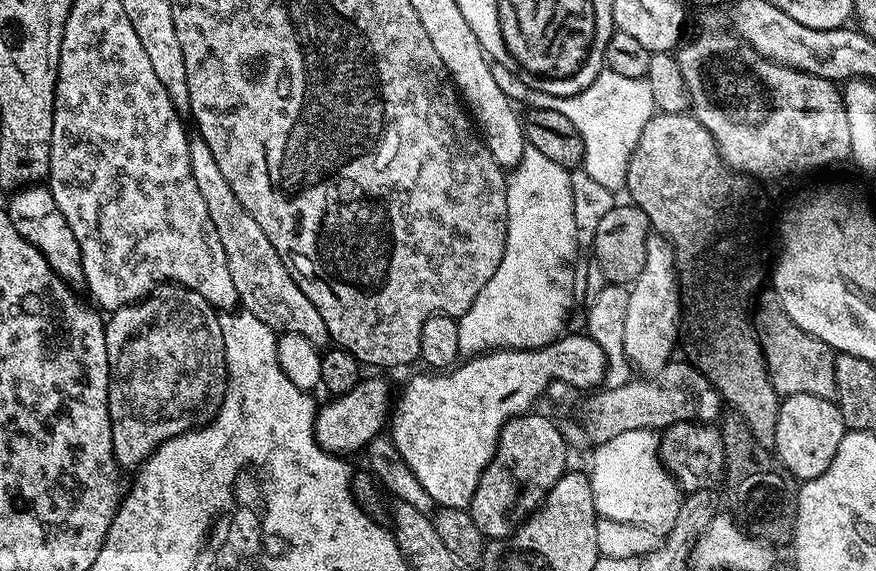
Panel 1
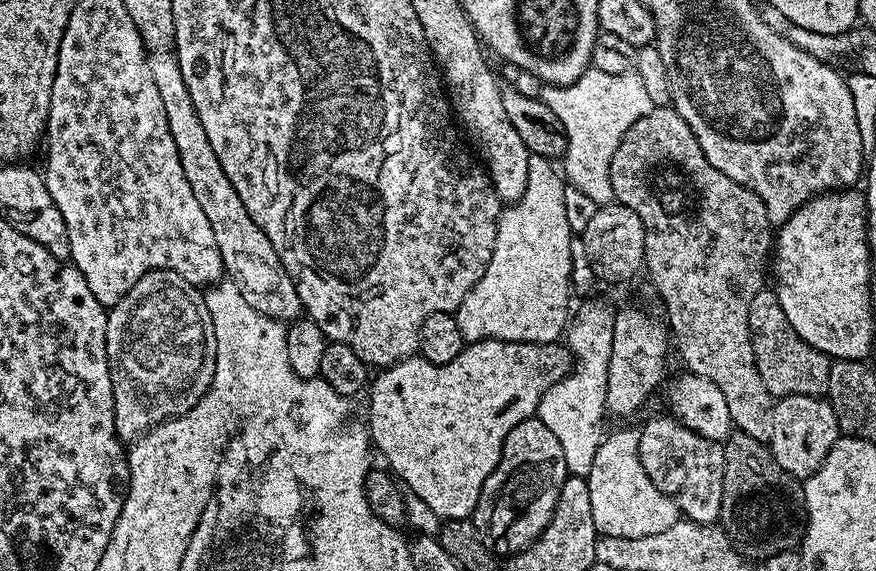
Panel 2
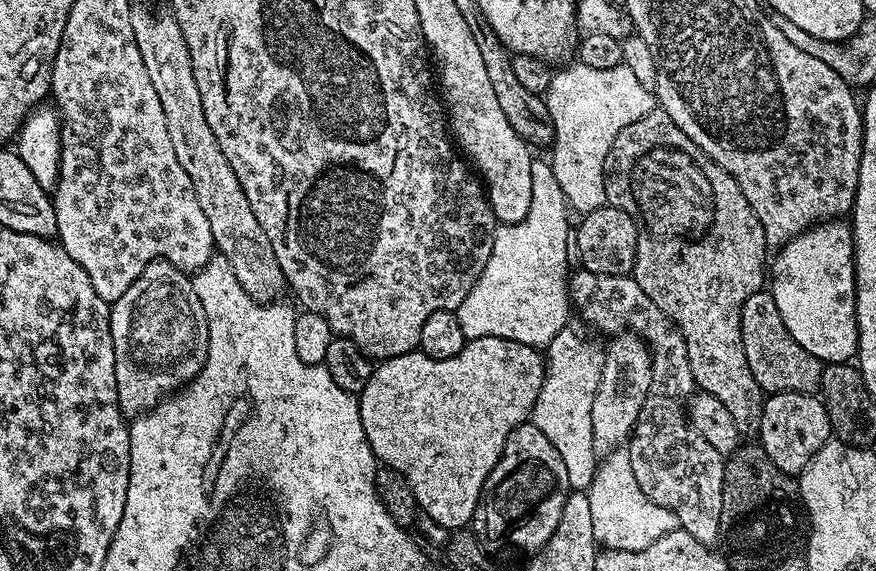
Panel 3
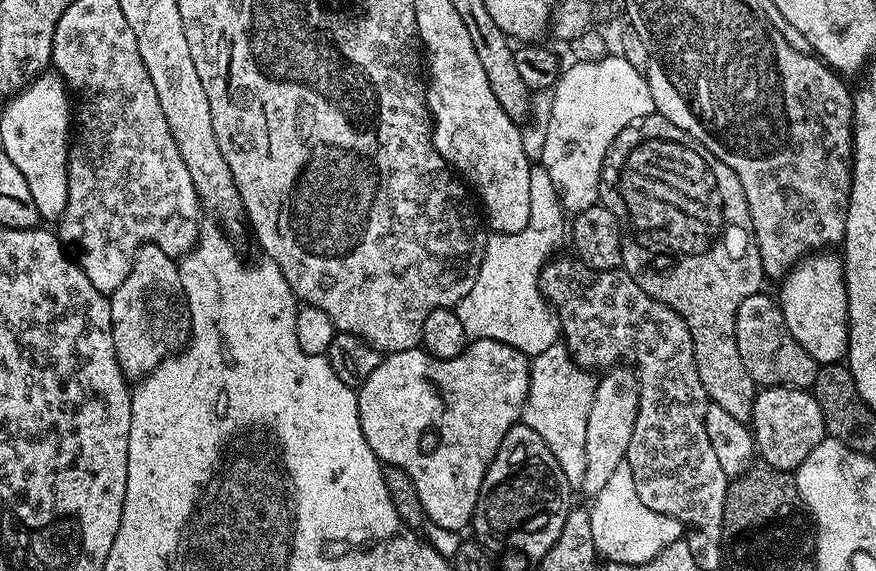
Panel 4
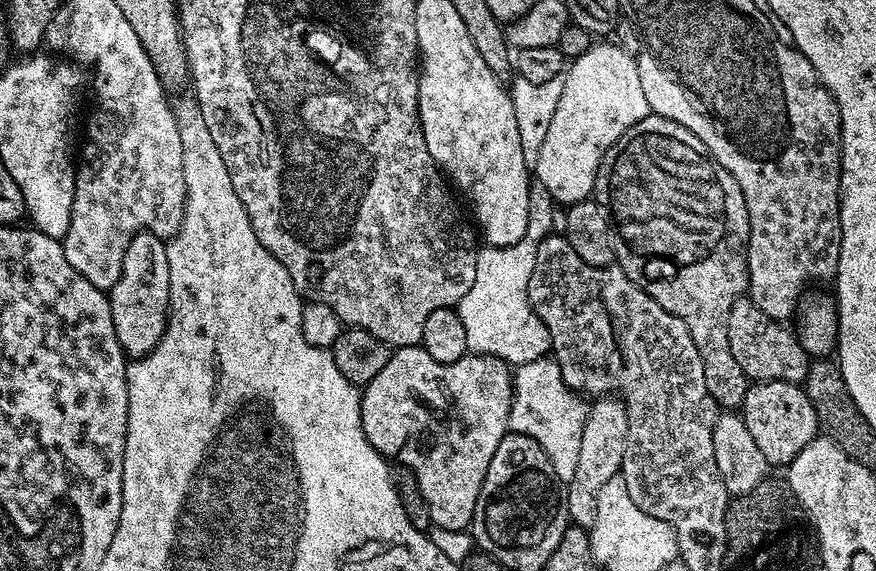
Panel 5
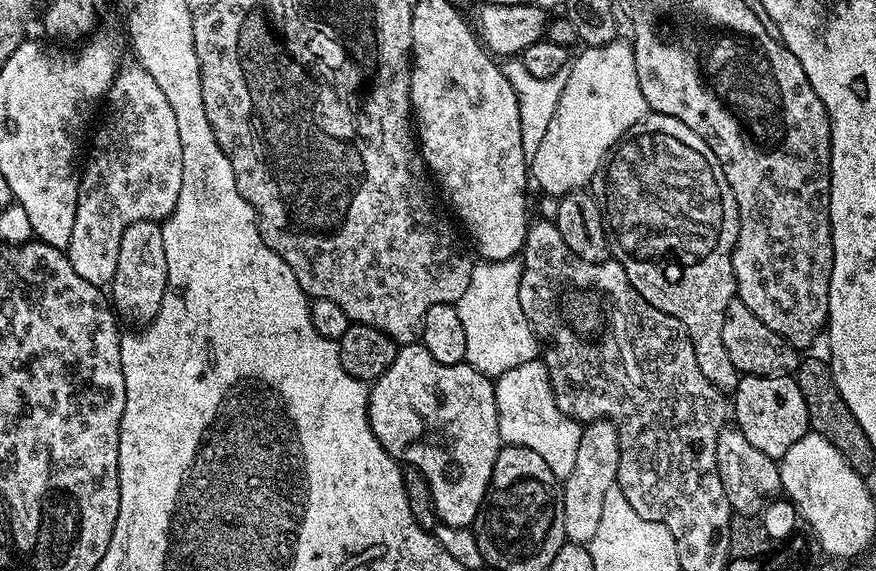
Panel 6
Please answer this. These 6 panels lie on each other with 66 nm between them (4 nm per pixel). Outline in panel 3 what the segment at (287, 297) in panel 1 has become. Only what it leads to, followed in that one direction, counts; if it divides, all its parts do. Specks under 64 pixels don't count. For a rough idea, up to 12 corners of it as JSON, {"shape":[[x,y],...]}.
{"shape":[[136,6],[174,154],[242,290],[286,288],[230,170],[176,17]]}

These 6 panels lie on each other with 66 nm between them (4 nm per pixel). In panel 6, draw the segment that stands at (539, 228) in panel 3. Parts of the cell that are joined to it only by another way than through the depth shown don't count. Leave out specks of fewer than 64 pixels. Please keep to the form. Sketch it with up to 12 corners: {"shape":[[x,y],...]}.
{"shape":[[516,258],[473,263],[455,303],[465,361],[498,377],[541,355]]}

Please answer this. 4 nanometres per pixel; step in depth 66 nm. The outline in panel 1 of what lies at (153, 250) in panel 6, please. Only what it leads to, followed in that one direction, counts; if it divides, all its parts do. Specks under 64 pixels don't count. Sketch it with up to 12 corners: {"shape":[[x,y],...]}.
{"shape":[[171,282],[107,317],[119,467],[220,409],[220,317]]}

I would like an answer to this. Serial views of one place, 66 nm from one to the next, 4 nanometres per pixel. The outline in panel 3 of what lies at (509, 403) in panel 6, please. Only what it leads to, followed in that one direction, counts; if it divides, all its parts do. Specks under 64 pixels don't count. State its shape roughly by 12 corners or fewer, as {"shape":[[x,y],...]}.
{"shape":[[575,326],[546,346],[531,423],[588,491],[603,347]]}

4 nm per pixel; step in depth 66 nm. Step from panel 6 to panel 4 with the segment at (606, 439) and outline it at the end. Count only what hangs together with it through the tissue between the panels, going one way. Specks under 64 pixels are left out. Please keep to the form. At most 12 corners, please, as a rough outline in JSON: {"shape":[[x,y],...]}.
{"shape":[[613,366],[596,381],[586,422],[586,478],[595,498],[625,463],[640,381]]}

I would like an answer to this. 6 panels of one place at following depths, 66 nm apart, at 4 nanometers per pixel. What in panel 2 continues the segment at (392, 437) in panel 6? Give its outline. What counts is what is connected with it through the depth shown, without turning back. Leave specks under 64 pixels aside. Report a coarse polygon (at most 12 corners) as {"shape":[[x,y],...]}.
{"shape":[[478,340],[371,381],[371,443],[441,521],[567,376],[560,342]]}

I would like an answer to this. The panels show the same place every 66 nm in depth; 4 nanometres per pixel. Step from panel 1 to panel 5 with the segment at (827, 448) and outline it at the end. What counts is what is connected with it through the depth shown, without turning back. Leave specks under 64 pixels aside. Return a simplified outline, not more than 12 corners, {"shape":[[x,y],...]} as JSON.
{"shape":[[749,383],[742,415],[769,466],[820,432],[801,385]]}

